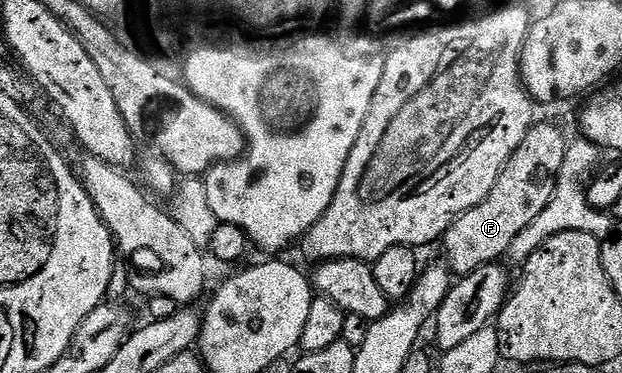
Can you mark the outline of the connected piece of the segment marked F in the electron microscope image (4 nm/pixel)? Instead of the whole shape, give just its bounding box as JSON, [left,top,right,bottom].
[440,122,567,277]

